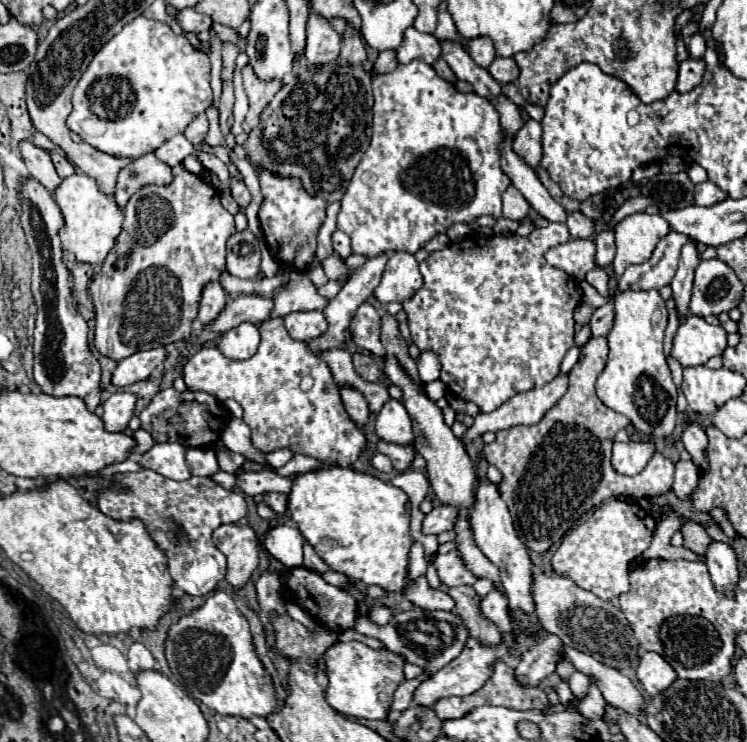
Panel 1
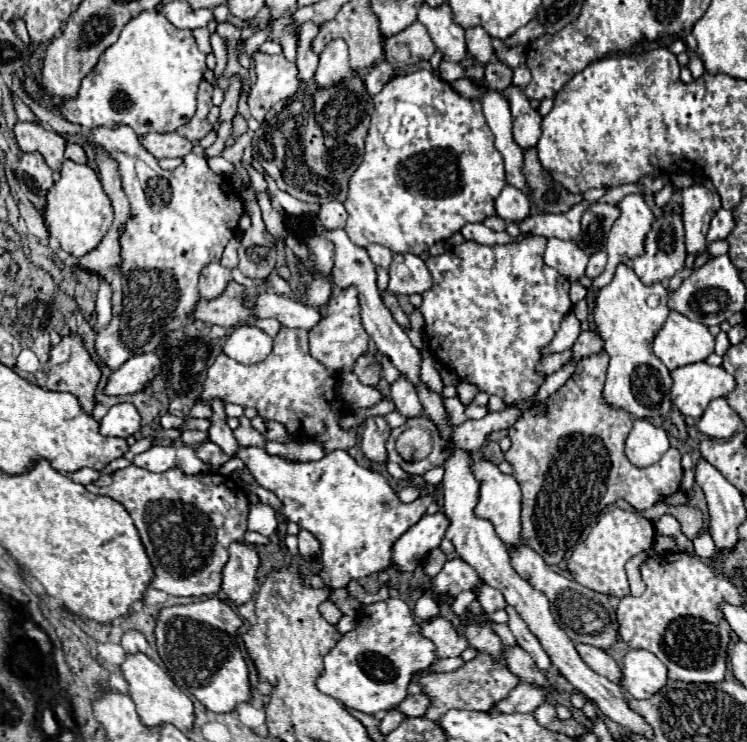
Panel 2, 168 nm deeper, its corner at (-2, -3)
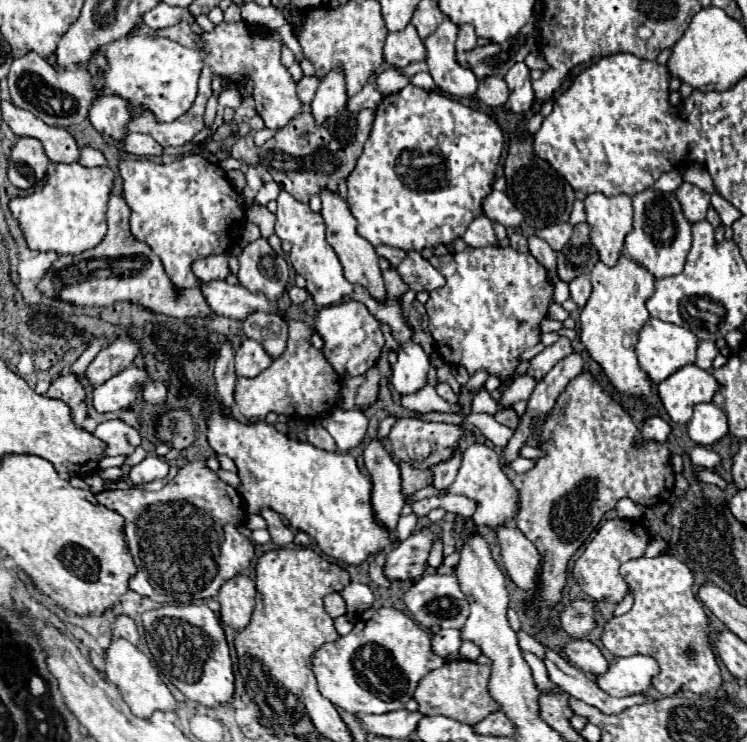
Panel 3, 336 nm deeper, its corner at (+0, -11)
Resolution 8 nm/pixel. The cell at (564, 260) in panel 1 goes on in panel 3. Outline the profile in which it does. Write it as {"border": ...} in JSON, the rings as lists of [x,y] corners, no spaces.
{"border":[[[530,236],[528,238],[528,246],[530,246],[530,252],[532,256],[548,270],[548,272],[556,272],[556,252],[550,248],[550,244],[546,244],[546,240],[538,238],[538,236]]]}

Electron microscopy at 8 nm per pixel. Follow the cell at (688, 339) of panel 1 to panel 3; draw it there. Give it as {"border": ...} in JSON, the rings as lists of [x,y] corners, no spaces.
{"border":[[[650,318],[640,332],[640,338],[638,338],[638,344],[636,344],[636,354],[638,354],[640,368],[654,382],[662,382],[670,374],[680,370],[682,366],[694,364],[696,362],[696,348],[698,348],[698,338],[688,328],[682,328],[682,326],[676,326],[676,324],[666,324],[662,320]]]}

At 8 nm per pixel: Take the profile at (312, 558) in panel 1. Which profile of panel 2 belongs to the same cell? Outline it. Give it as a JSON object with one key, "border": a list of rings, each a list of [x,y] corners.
{"border":[[[300,530],[298,532],[298,550],[302,556],[312,558],[312,556],[320,554],[320,542],[308,530]]]}

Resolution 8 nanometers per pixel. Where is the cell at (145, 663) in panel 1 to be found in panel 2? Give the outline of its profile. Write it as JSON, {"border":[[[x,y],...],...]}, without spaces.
{"border":[[[126,630],[122,634],[122,642],[120,644],[122,644],[122,648],[126,652],[146,652],[148,650],[148,642],[146,642],[144,634],[138,632],[138,630]]]}

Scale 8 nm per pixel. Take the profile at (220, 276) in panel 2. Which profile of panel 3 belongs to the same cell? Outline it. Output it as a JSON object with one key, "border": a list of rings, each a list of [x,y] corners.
{"border":[[[224,254],[222,256],[208,256],[206,260],[198,260],[198,264],[194,264],[194,274],[204,284],[208,284],[212,280],[226,280],[230,274],[228,260]]]}

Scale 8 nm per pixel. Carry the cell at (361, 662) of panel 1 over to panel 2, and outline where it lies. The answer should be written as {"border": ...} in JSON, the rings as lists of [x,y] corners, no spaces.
{"border":[[[386,598],[380,602],[366,604],[362,608],[358,626],[346,632],[338,640],[338,644],[324,656],[324,672],[318,676],[316,686],[320,692],[340,700],[346,708],[354,708],[366,714],[376,714],[400,704],[408,696],[408,684],[412,680],[412,674],[432,666],[436,660],[438,660],[436,646],[426,636],[420,636],[420,626],[414,614],[410,612],[408,604],[400,598]]]}

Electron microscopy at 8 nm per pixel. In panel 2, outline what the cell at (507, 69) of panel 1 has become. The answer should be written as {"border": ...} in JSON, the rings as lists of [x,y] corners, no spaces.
{"border":[[[490,62],[484,70],[484,82],[492,90],[506,90],[512,84],[512,68],[502,62]]]}

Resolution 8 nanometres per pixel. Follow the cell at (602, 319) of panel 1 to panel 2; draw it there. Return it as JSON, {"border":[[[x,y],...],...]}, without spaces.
{"border":[[[590,330],[582,332],[570,350],[572,350],[572,360],[568,360],[568,364],[576,364],[578,360],[582,360],[586,356],[598,354],[602,350],[602,338]]]}

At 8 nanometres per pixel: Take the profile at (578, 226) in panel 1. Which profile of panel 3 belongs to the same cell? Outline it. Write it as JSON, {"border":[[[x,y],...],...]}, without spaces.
{"border":[[[568,222],[554,224],[554,226],[546,226],[546,228],[538,230],[536,236],[538,238],[544,238],[558,252],[558,250],[562,250],[568,244],[568,240],[572,236],[572,226]]]}

